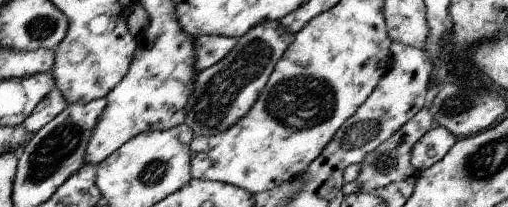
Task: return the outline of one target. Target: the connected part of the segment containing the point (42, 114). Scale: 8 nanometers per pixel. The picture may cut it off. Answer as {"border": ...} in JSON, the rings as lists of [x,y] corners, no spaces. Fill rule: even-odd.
{"border":[[[54,87],[47,96],[43,96],[43,98],[35,104],[35,109],[31,110],[27,118],[23,120],[22,126],[25,130],[33,134],[43,128],[45,124],[48,124],[59,112],[62,112],[65,106],[67,106],[65,98],[63,98],[61,92]]]}

